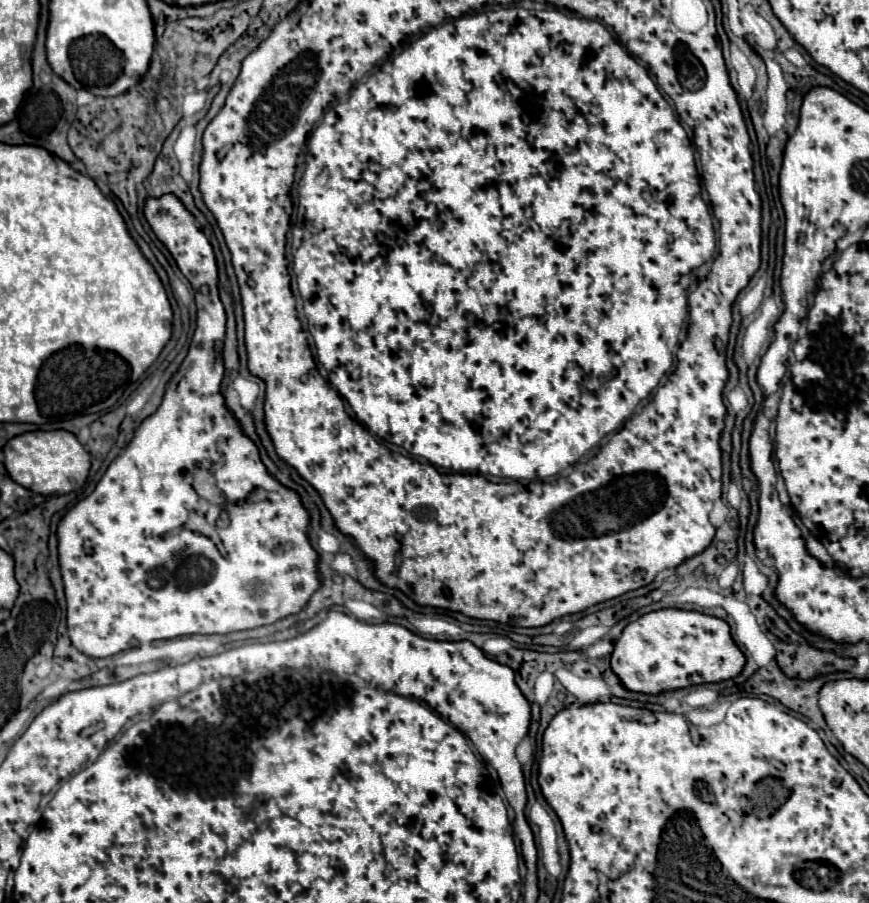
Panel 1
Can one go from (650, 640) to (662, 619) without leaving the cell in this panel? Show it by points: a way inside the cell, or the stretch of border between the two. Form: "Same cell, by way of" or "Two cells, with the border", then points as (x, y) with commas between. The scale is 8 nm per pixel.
Same cell, by way of (649, 627)

